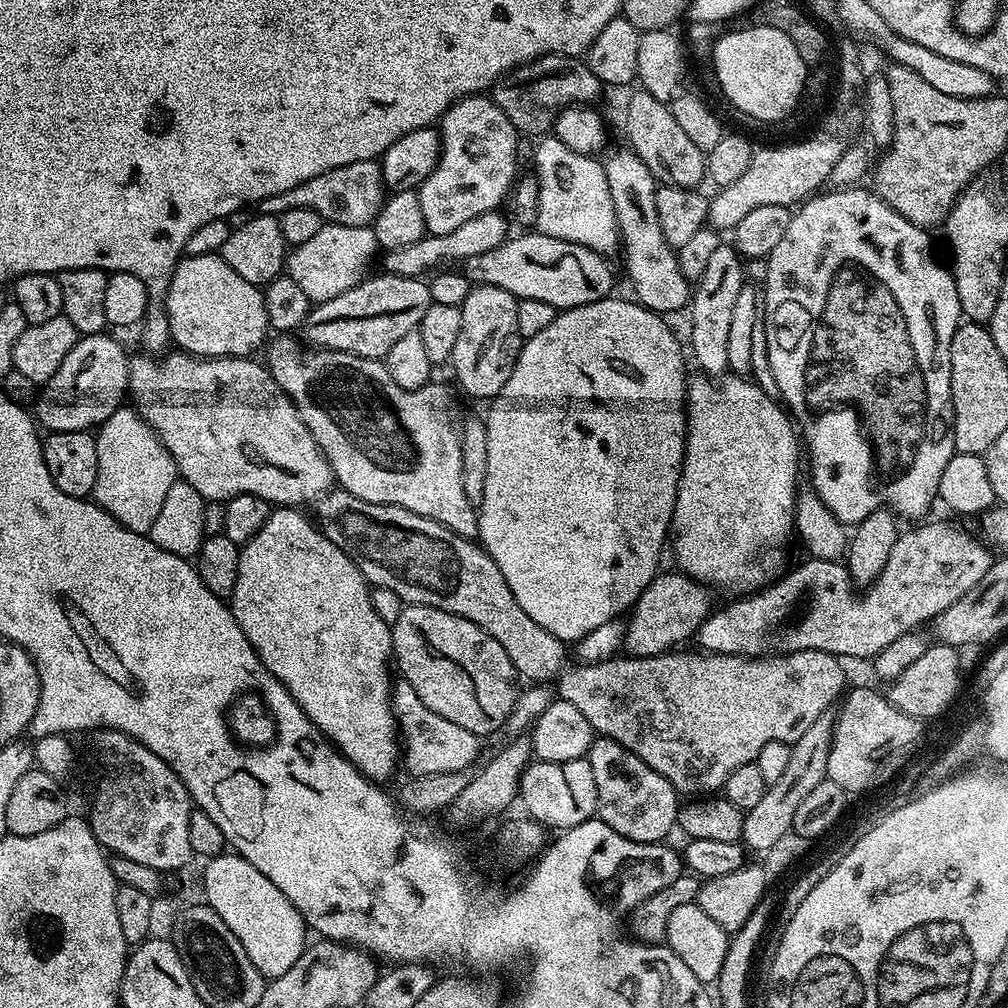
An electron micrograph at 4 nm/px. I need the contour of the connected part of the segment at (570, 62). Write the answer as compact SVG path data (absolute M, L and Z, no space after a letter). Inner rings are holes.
M540 56L529 64L512 69L490 89L490 99L510 118L517 133L525 137L543 137L553 131L558 114L564 108L588 106L600 96L602 85L583 59L575 56Z

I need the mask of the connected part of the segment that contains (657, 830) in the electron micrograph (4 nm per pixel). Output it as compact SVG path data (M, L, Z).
M601 736L593 739L587 757L598 786L598 816L625 840L659 844L668 831L675 829L678 793L662 774L650 770L642 758L630 754L626 746Z

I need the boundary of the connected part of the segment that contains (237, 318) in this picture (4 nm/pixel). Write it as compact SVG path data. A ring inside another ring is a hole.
M214 252L185 255L181 259L172 275L164 308L168 312L166 327L171 343L190 356L248 358L260 343L265 343L264 335L270 332L263 291L246 282L246 278L241 278L232 267L226 266L223 258Z

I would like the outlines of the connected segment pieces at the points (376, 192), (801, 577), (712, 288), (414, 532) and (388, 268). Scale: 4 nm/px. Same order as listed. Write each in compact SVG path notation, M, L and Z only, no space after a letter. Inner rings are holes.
M363 160L350 162L334 170L326 170L326 174L318 174L318 178L310 178L310 182L302 182L283 194L272 195L260 201L258 210L261 215L279 216L287 210L309 208L329 224L369 227L382 210L385 199L386 189L379 163L376 160Z
M928 522L909 527L912 528L909 532L901 531L894 542L894 550L890 550L886 570L882 570L876 581L867 585L865 592L868 593L861 600L852 596L854 584L843 563L808 558L805 559L805 564L800 564L793 572L786 573L777 584L769 583L751 594L741 595L741 600L736 600L725 608L717 607L700 627L699 647L708 654L749 658L773 654L789 656L791 652L802 650L828 652L837 658L857 656L860 660L865 659L864 661L878 655L882 650L886 650L886 646L890 646L890 642L894 642L894 638L902 638L902 634L917 631L935 616L942 614L946 606L954 606L954 602L958 602L958 598L962 598L966 590L978 586L978 582L994 563L994 556L988 545L975 535L972 537L970 533L963 532L952 524L924 523Z
M721 242L718 250L714 250L714 255L702 273L702 278L695 281L694 291L690 296L692 325L688 328L689 345L687 344L687 347L690 349L691 359L692 356L696 359L697 366L701 368L699 371L705 377L720 378L729 371L727 350L729 349L730 318L733 315L738 294L745 285L745 261L731 243Z
M343 490L325 492L315 501L315 508L320 531L330 538L330 542L334 542L334 546L338 546L338 550L352 559L369 585L394 590L394 594L404 599L405 605L434 606L474 622L486 630L486 634L493 636L502 645L502 650L506 650L506 658L510 658L517 677L524 679L525 676L532 684L548 684L563 670L565 641L542 630L542 626L538 626L538 622L534 622L534 618L530 618L522 606L518 606L518 598L514 598L510 586L506 586L502 570L498 570L494 558L490 558L490 554L475 539L454 534L440 522L422 518L422 514L402 510L400 506L362 502L362 498L354 498L354 494Z
M503 211L487 212L478 214L478 218L470 218L470 222L458 226L458 230L450 230L450 234L445 236L424 235L414 246L402 246L402 250L384 252L383 271L389 276L415 276L423 277L423 272L431 273L433 270L440 270L445 267L447 260L457 260L463 262L470 258L478 258L478 254L486 254L489 250L494 250L502 246L502 242L509 239L510 227L509 217L503 216Z

